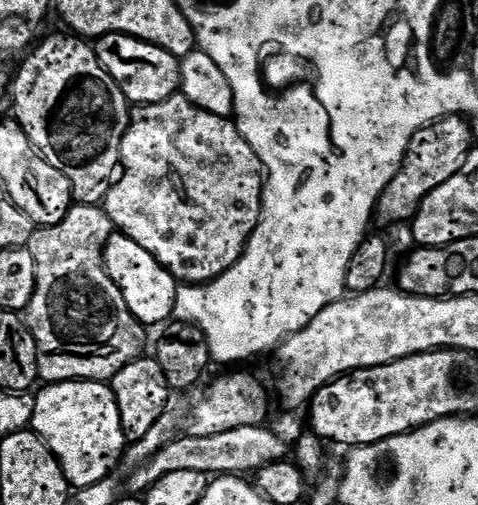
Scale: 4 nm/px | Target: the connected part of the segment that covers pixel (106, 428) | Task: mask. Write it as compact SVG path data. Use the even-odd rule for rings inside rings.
M96 378L57 380L45 385L34 402L31 431L39 435L56 456L73 489L109 479L126 451L122 418L111 387L107 383L99 384Z

